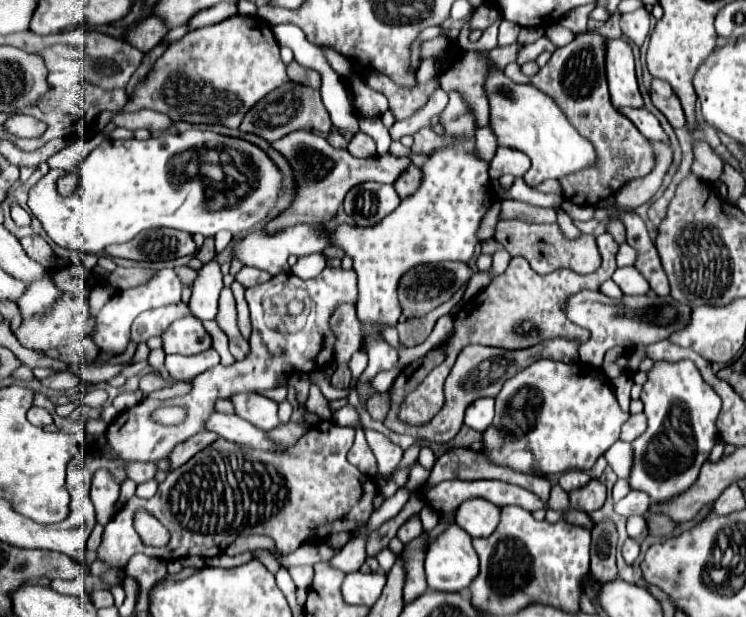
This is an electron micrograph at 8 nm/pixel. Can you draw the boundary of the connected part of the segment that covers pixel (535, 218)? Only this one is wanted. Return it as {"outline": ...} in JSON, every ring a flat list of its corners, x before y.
{"outline":[[502,200,502,220,524,220,524,222,556,222,554,208,540,208,520,200]]}

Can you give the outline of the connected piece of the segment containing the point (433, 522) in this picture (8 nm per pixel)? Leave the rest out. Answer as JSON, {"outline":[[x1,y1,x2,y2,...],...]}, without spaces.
{"outline":[[425,505,419,512,419,516,422,522,423,529,426,532,432,530,439,522,439,514,435,510,432,510,430,506]]}

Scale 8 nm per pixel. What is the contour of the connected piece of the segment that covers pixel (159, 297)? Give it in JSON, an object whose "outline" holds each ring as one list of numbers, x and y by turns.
{"outline":[[166,268,160,270,154,280,150,280,148,284,136,286,136,288,128,288,128,290,120,290,116,292,106,304,104,308,98,312,96,316,96,328,94,328,94,344,98,346,100,352,108,352,108,354,120,354,126,350,128,342,130,342,130,326,134,322,134,318,140,312,152,310,156,306,170,306,170,304,180,304,180,296,182,296,182,282,180,276,176,274,174,268]]}

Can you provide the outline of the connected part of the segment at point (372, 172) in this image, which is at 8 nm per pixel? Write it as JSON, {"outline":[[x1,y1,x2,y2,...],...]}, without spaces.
{"outline":[[296,130,296,132,290,132,286,134,286,138,280,138,274,142,274,148,280,150,292,164,294,172,296,172,296,180,298,180,298,194,296,194,296,200,292,202,292,206,282,212,276,220,268,222,268,230,270,226,290,226,294,222,316,222,318,226,322,226,328,218,332,218,338,210,338,206,342,204,346,192,356,186,356,184,362,184,362,182,368,182,368,180,374,180,374,182,382,182,382,184,394,184,394,178,398,178,398,174,402,172,402,166,408,166,410,160,408,158,394,158,390,154,386,156,370,156,370,158,354,158,348,154,348,150,336,150,328,144,326,138,318,136,316,132,310,132,310,130]]}

